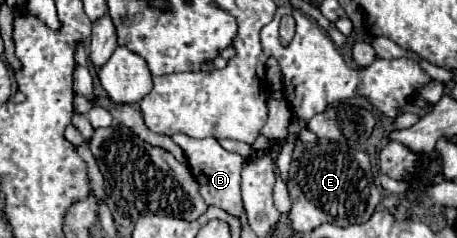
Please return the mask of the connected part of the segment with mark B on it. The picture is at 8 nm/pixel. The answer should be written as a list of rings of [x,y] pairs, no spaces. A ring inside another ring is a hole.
[[[175,134],[173,140],[183,148],[189,170],[195,176],[195,180],[199,182],[199,192],[203,194],[203,200],[207,204],[213,204],[213,206],[227,210],[233,216],[239,216],[243,210],[241,170],[243,170],[243,166],[249,164],[249,158],[235,154],[235,152],[227,152],[225,148],[221,148],[221,144],[215,138],[199,140],[199,138],[191,138],[187,134]]]

